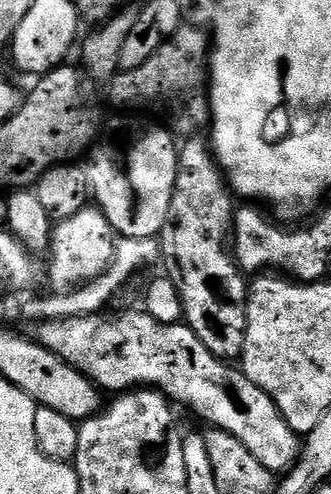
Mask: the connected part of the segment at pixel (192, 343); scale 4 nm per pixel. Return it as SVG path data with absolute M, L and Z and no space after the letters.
M144 310L121 312L111 320L104 320L103 317L104 315L96 314L43 320L36 325L35 339L47 350L75 366L106 393L120 394L138 386L148 386L164 392L170 401L178 405L186 404L199 419L206 420L209 428L218 428L239 438L239 442L243 442L243 446L247 446L247 450L251 450L251 455L259 461L259 466L268 472L284 474L296 464L303 440L295 430L291 430L291 426L287 426L283 414L279 414L279 406L275 406L275 402L271 402L271 398L267 398L267 394L263 394L263 390L259 390L259 386L255 386L255 382L251 382L251 378L247 378L240 367L211 354L211 350L207 350L207 346L195 338L188 324L164 324Z

